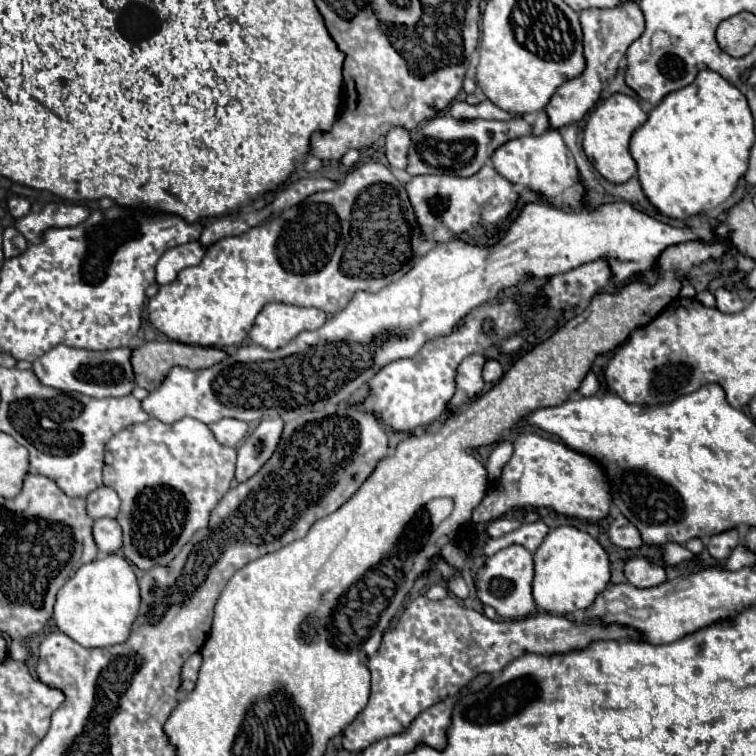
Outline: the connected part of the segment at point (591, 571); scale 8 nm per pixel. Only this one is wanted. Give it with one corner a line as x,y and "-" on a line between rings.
560,526
544,538
544,544
540,544
534,554
534,570
534,602
552,614
572,614
590,608
610,582
610,560
606,550
588,532
574,526

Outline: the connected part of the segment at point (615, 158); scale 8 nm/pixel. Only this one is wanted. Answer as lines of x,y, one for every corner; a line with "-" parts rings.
612,94
600,102
590,114
584,128
584,152
594,168
612,184
628,182
636,174
636,162
628,152
628,140
632,132
646,122
646,114
640,110
638,102
626,94

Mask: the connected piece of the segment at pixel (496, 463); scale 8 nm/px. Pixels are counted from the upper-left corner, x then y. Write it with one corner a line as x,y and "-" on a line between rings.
502,440
502,442
496,444
496,448
492,450
492,454
490,454
490,458
488,458
488,464
486,464
486,470
488,470
488,478
490,478
490,480
494,480
494,478
500,476
500,470
502,470
502,466
510,460
512,450
514,450
514,448
510,448
508,440

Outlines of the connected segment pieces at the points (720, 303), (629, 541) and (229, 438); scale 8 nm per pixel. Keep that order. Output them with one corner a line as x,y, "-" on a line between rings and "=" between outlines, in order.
718,288
714,292
716,296
716,308
724,314
734,314
734,312
740,312
744,308
742,300
738,298
736,292
730,292
730,290
724,290
724,288
=
618,514
614,518
614,522
610,524
608,536
610,536
610,542
616,544
616,546
620,546
620,548
636,550
636,548
642,546
642,538
640,538
638,528
628,518
624,518
622,514
=
224,418
220,422
210,424
210,430
222,446
236,448
244,440
244,436
248,432
248,424
240,422
240,420
234,420
234,418

